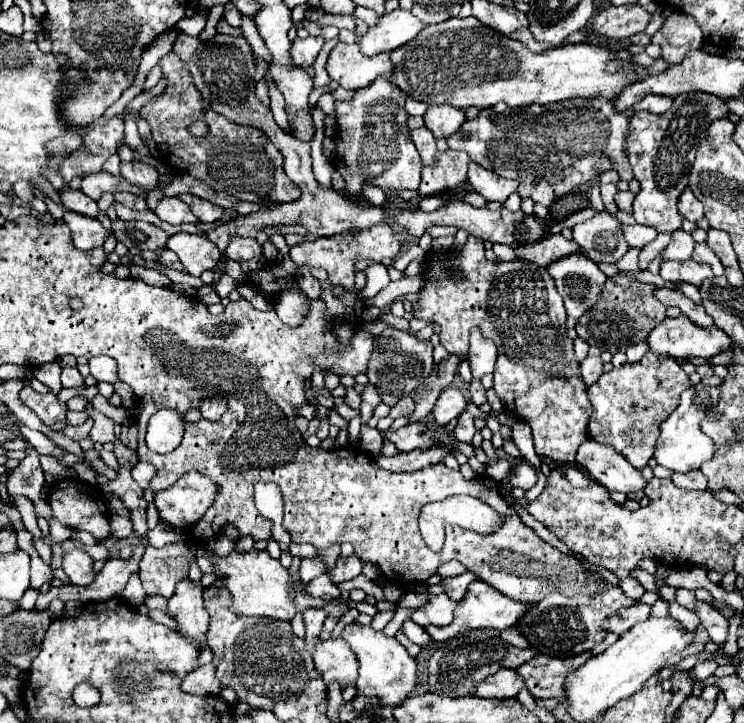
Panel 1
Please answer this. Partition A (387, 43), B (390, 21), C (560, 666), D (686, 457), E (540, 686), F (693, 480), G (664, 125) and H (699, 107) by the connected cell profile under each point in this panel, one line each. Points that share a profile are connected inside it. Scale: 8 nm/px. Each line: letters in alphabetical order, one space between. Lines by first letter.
A B
C E
D
F
G H

